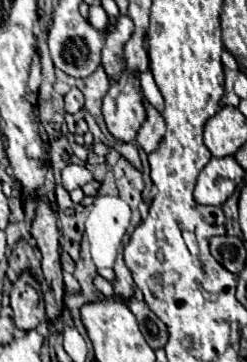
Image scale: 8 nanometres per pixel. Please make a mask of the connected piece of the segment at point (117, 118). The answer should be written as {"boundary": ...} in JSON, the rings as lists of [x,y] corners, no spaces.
{"boundary":[[[123,71],[123,77],[113,83],[103,99],[103,117],[109,133],[119,141],[135,141],[139,127],[145,121],[141,105],[141,85],[133,71]]]}

